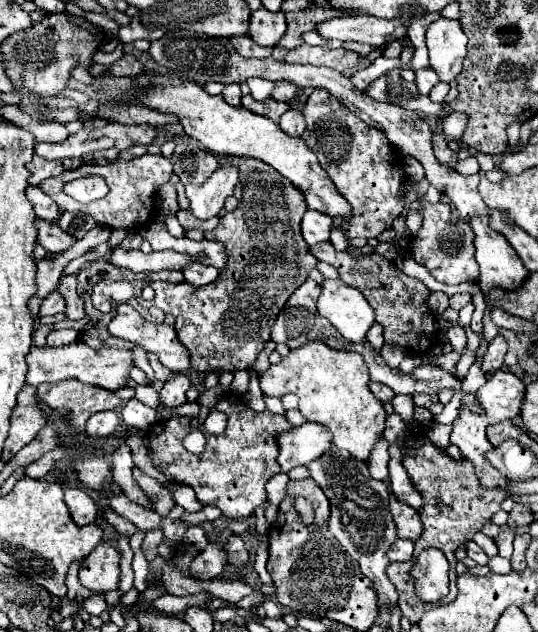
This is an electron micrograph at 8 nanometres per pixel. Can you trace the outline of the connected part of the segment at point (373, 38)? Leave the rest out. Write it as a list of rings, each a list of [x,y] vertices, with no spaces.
[[[340,16],[322,22],[316,28],[324,40],[352,40],[372,48],[400,40],[400,36],[406,36],[406,30],[408,26],[404,26],[400,20],[382,20],[376,16]]]

